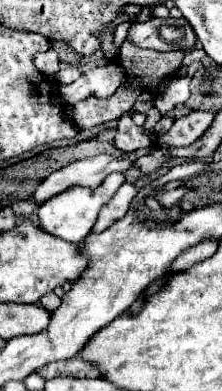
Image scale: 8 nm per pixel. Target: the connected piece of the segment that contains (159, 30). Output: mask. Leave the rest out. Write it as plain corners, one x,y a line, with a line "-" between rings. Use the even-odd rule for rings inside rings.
149,17
143,23
133,23
127,35
129,41
141,45
141,49
153,49
153,51
175,51
175,49
193,49
197,43
195,31
189,25
189,21
181,19
159,19

